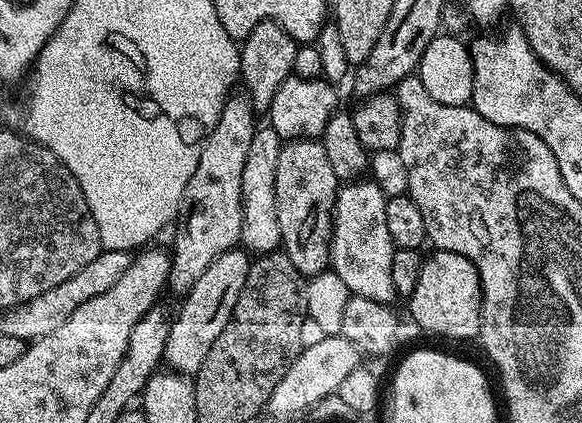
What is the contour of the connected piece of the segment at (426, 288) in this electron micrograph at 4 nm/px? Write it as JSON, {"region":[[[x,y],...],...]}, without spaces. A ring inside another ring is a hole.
{"region":[[[440,250],[421,261],[419,282],[407,297],[413,320],[425,332],[446,336],[449,340],[469,340],[481,331],[481,279],[475,266],[463,254]]]}

